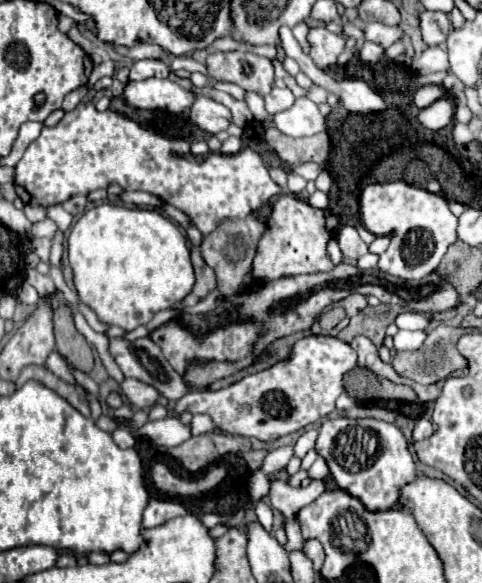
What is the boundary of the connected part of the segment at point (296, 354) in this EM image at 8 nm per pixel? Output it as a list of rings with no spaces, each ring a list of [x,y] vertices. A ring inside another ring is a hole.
[[[306,336],[294,344],[292,356],[288,362],[278,362],[272,368],[250,374],[250,376],[242,378],[240,382],[236,382],[224,390],[218,390],[218,392],[206,392],[206,390],[204,392],[190,392],[182,400],[176,402],[172,412],[176,412],[176,414],[202,412],[212,418],[214,426],[220,432],[244,436],[244,438],[258,438],[262,442],[272,442],[272,440],[278,440],[286,434],[298,432],[298,430],[306,428],[308,424],[334,412],[334,402],[344,392],[342,376],[348,370],[352,370],[354,366],[356,366],[356,352],[348,342],[338,340],[334,336]]]

